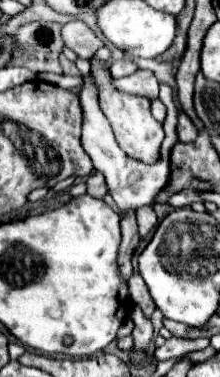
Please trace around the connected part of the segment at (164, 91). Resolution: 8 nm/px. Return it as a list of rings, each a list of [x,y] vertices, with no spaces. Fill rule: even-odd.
[[[84,75],[82,79],[84,79],[82,81],[82,91],[80,91],[80,105],[82,105],[82,117],[84,117],[84,121],[82,121],[82,147],[90,155],[94,167],[106,177],[108,193],[112,195],[112,199],[120,207],[120,211],[138,209],[142,205],[148,205],[148,201],[156,203],[158,193],[168,185],[170,149],[178,141],[176,125],[178,125],[180,109],[178,109],[176,101],[174,101],[174,89],[170,85],[166,85],[166,83],[160,83],[160,101],[168,107],[168,115],[164,119],[166,139],[162,143],[162,157],[160,157],[160,161],[156,165],[140,165],[140,161],[132,161],[130,157],[124,157],[124,151],[116,145],[110,123],[108,123],[106,115],[102,113],[102,109],[98,105],[98,91],[96,91],[96,85],[90,81],[90,75]]]

